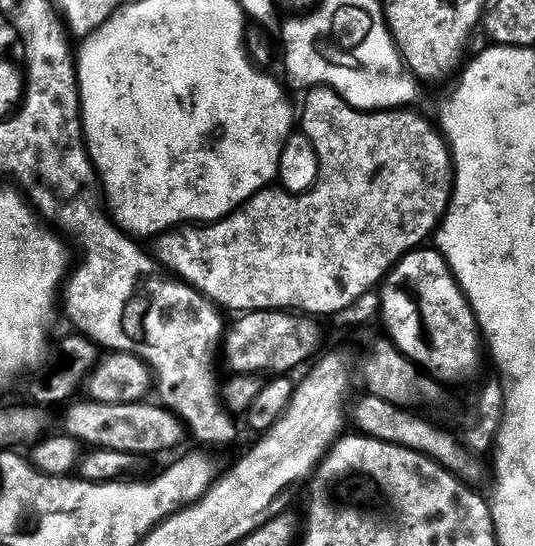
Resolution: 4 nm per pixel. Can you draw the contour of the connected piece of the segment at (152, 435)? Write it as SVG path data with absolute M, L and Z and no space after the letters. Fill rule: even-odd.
M83 398L66 409L67 418L63 422L62 431L88 449L121 450L125 454L140 458L155 456L158 452L171 452L174 448L182 449L183 432L185 436L183 421L168 408L151 403L102 404Z

